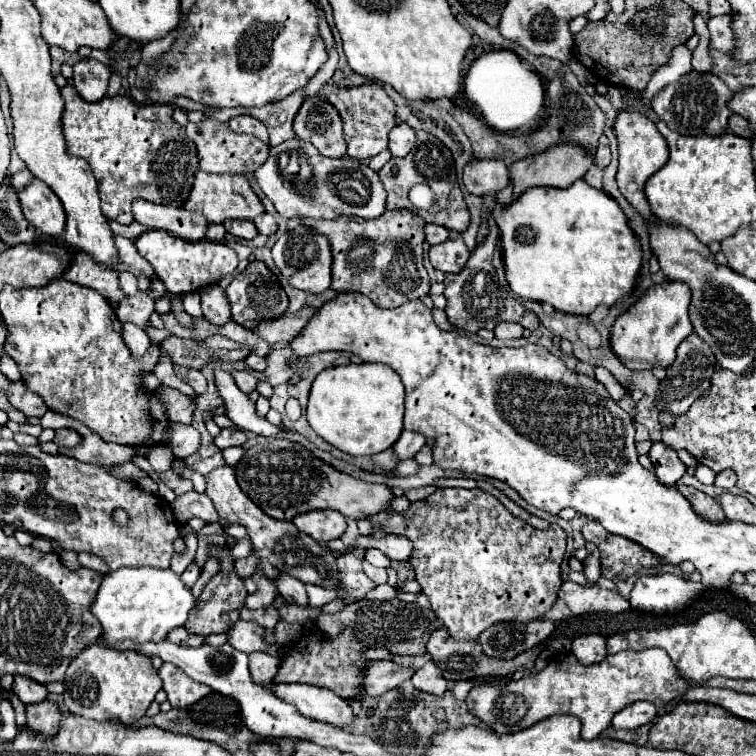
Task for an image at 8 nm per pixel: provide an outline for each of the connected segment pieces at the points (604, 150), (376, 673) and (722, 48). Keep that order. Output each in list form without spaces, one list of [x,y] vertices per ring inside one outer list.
[[[601,136],[601,138],[599,138],[599,146],[597,146],[597,152],[595,152],[595,164],[597,164],[599,168],[607,168],[609,160],[611,160],[609,140],[607,140],[607,136]]]
[[[377,660],[367,666],[367,674],[363,674],[363,694],[365,696],[381,696],[387,690],[397,688],[401,682],[409,680],[415,674],[413,668],[397,666],[395,662]]]
[[[713,16],[709,22],[709,32],[711,32],[711,48],[719,52],[731,52],[735,46],[735,36],[731,30],[731,16]]]

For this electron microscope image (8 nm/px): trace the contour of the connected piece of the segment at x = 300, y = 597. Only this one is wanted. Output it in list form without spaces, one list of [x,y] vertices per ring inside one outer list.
[[[277,574],[275,578],[277,594],[281,594],[285,600],[295,602],[299,606],[307,604],[307,594],[305,594],[305,584],[299,582],[297,578],[291,578],[289,574]]]

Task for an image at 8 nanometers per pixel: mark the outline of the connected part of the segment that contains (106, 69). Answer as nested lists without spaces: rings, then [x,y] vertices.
[[[81,60],[73,66],[73,82],[77,92],[87,102],[99,102],[107,96],[107,86],[113,70],[111,66],[101,64],[99,60]]]

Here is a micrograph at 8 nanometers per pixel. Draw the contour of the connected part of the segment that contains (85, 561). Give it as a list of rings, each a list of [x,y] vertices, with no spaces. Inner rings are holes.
[[[81,552],[81,554],[79,554],[79,564],[85,566],[85,568],[91,568],[91,570],[97,570],[97,572],[101,572],[103,576],[111,572],[111,570],[107,570],[107,566],[103,566],[103,562],[99,562],[99,558],[95,558],[95,554]]]

